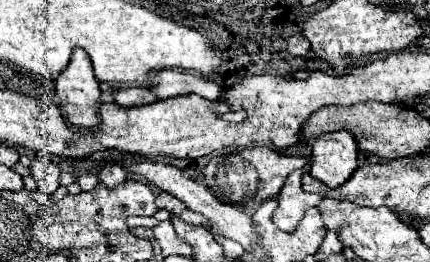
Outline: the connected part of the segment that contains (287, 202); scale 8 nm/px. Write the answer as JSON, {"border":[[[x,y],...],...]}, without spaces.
{"border":[[[311,162],[301,168],[301,170],[295,170],[293,174],[289,174],[289,178],[285,180],[281,192],[277,194],[277,208],[273,212],[273,222],[285,230],[285,232],[293,232],[301,218],[305,216],[305,212],[313,206],[319,204],[321,200],[321,194],[309,194],[301,188],[301,176],[311,168]]]}

